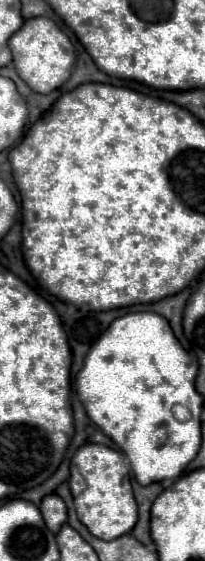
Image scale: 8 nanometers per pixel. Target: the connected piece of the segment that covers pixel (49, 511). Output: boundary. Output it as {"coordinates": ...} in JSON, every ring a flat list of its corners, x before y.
{"coordinates":[[50,493,42,499,40,511,42,517,46,519,46,527,50,527,50,531,54,533,58,533,60,527,66,523,66,505,56,493]]}

